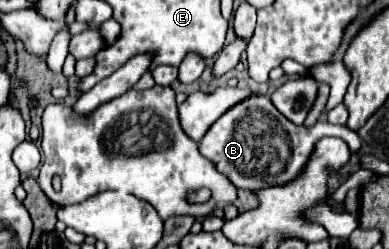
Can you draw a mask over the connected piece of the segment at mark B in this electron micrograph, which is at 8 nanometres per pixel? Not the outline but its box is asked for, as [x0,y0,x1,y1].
[199,94,362,192]

